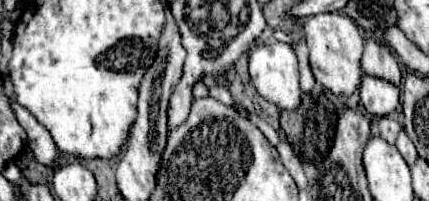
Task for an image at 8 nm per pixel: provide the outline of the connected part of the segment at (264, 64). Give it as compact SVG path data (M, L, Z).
M272 43L272 45L262 45L262 47L254 47L250 53L250 77L252 83L256 87L256 91L260 93L260 97L264 97L266 101L278 105L280 109L288 109L294 111L300 103L300 75L298 75L298 59L294 49L288 43Z

